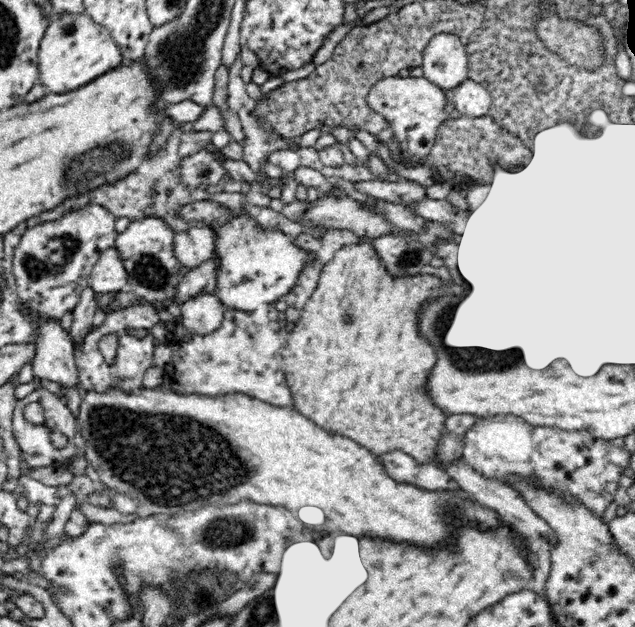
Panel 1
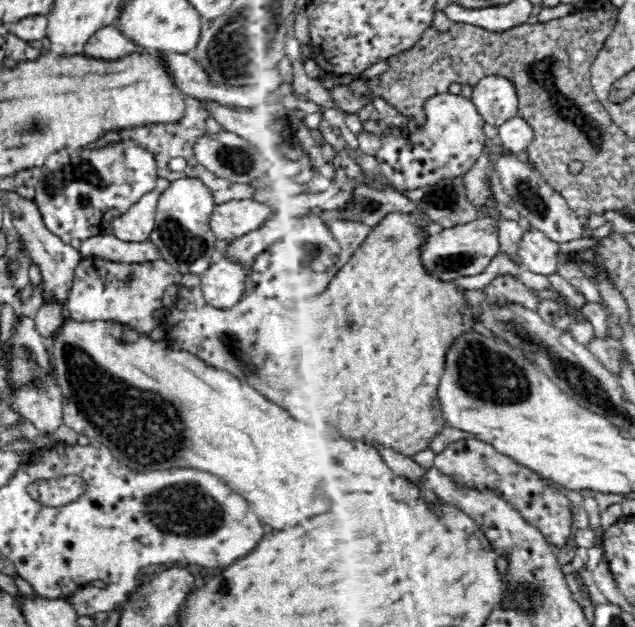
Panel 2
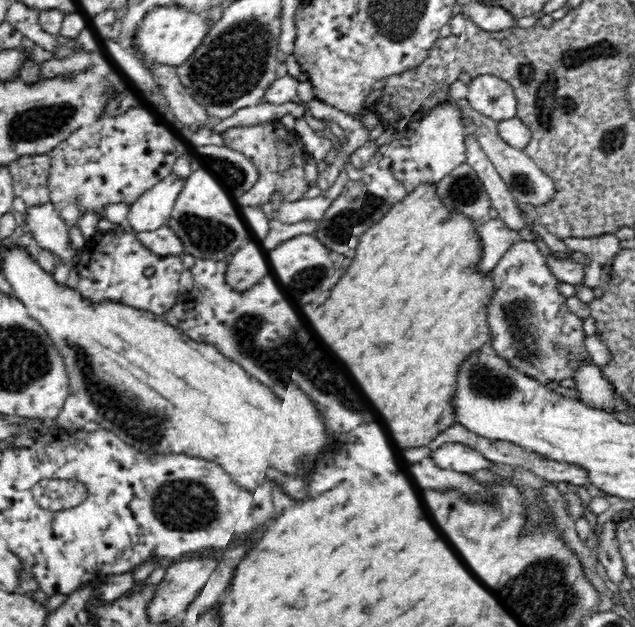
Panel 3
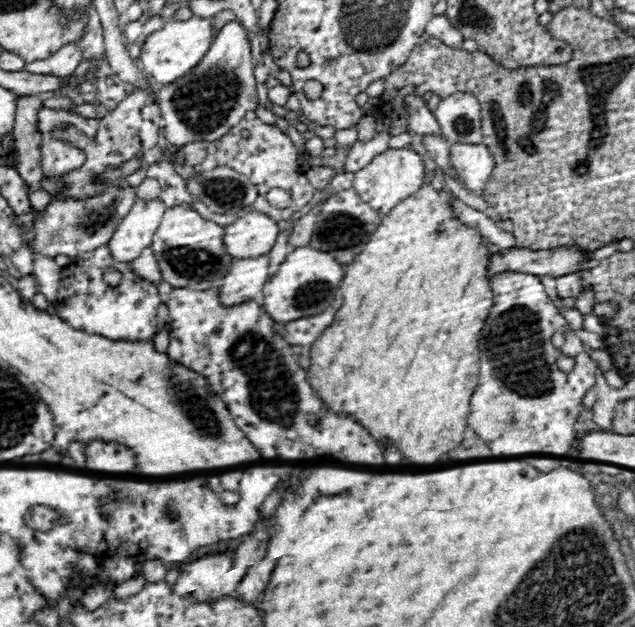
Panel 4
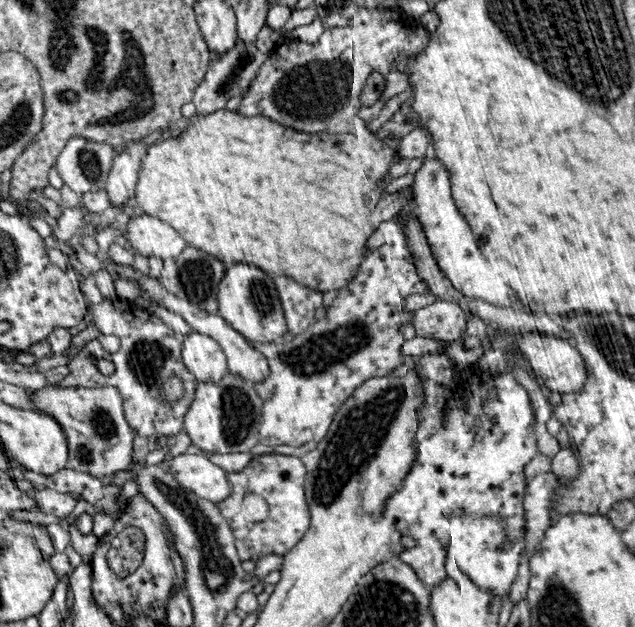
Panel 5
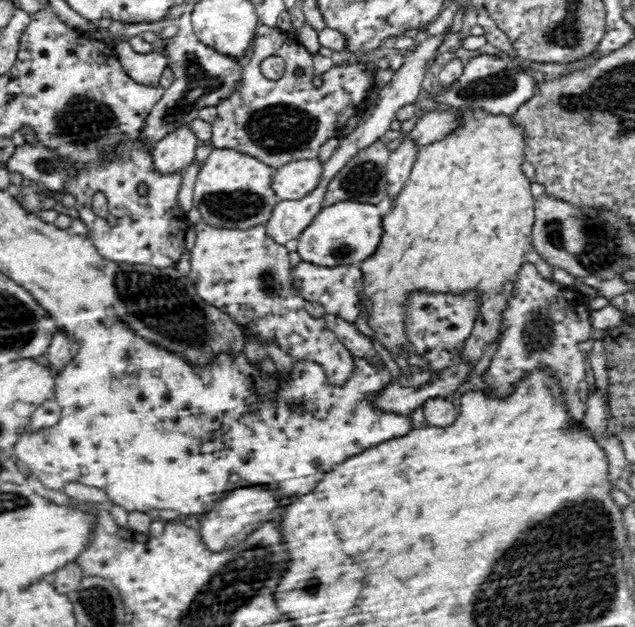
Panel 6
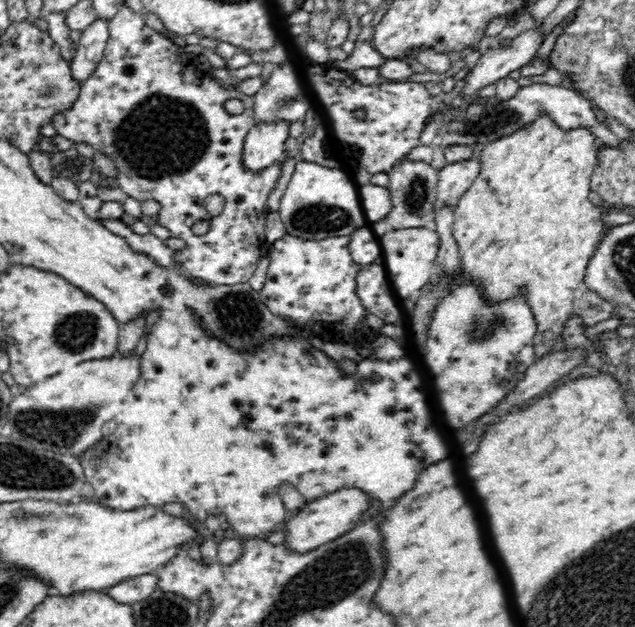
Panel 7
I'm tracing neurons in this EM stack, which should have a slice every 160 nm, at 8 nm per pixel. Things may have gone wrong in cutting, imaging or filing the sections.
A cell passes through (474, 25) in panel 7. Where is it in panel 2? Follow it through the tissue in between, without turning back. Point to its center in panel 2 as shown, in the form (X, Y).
(376, 6)

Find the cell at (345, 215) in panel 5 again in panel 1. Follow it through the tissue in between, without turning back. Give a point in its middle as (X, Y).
(355, 364)

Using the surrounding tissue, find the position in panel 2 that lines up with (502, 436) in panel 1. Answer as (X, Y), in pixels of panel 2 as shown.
(469, 468)

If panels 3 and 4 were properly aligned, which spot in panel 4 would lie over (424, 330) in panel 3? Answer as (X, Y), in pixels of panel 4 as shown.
(412, 360)

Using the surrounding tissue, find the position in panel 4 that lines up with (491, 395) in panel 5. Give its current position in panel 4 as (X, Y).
(196, 493)

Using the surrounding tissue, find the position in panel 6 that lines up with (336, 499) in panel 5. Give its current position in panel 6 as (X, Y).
(120, 299)

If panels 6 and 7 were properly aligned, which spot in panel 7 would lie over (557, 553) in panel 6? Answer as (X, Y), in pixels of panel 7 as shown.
(588, 591)

